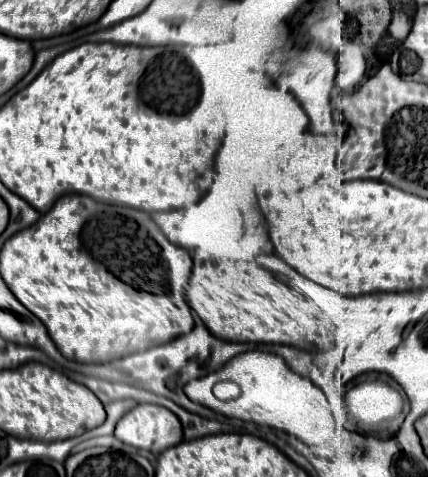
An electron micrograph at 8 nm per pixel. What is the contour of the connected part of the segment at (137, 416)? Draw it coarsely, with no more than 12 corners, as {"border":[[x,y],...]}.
{"border":[[144,403],[118,421],[114,435],[158,455],[182,441],[166,407]]}

